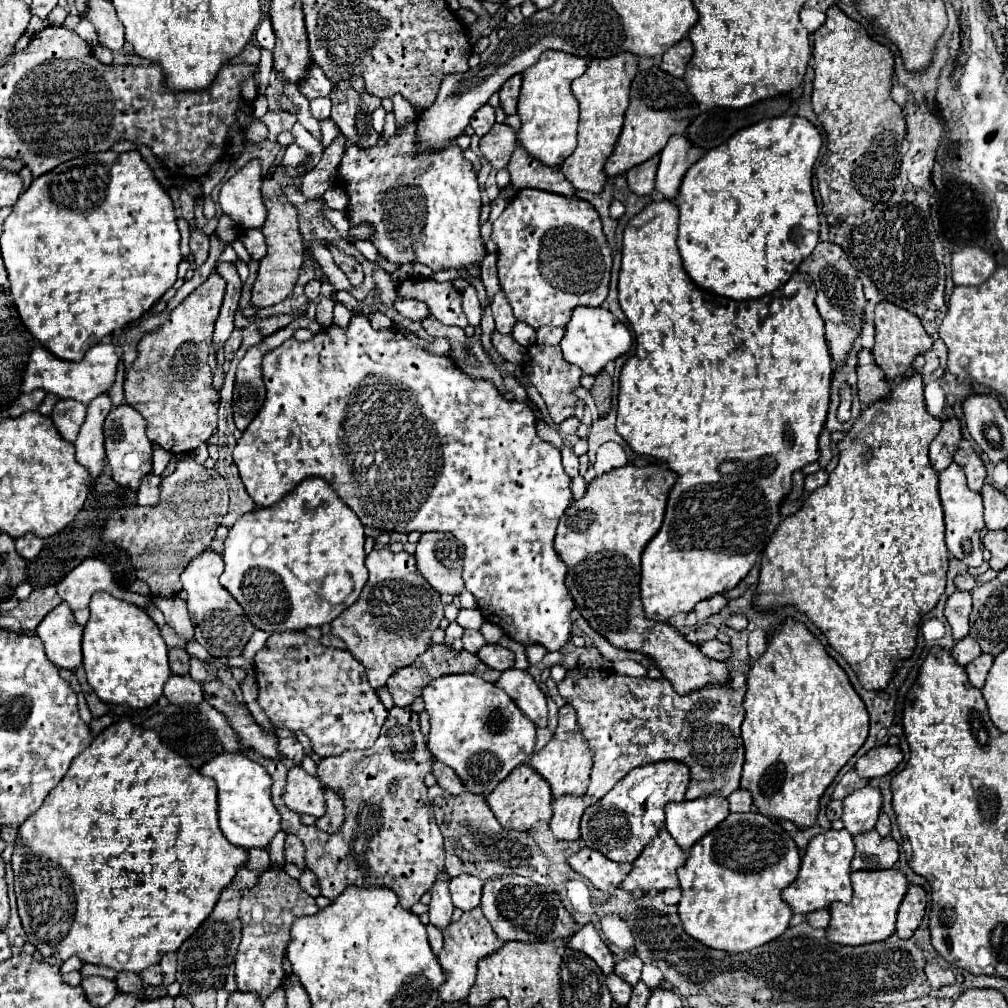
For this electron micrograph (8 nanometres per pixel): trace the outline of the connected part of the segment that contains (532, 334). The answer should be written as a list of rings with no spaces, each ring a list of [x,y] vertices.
[[[516,322],[512,336],[514,336],[514,340],[516,340],[518,344],[522,344],[522,346],[530,346],[530,344],[536,342],[536,330],[530,328],[528,324],[522,324],[522,322]]]

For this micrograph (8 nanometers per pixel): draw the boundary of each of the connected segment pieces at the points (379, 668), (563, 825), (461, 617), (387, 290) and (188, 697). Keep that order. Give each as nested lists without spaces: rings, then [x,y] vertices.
[[[378,548],[366,556],[366,568],[370,572],[370,578],[362,590],[360,600],[348,610],[344,610],[332,622],[332,634],[340,636],[346,642],[348,650],[366,666],[370,686],[380,688],[386,684],[392,672],[410,666],[422,652],[426,652],[426,648],[430,646],[432,632],[440,626],[440,620],[444,618],[444,610],[442,610],[440,594],[420,576],[412,554],[408,552],[394,554],[388,548]]]
[[[560,796],[552,802],[554,816],[550,820],[550,830],[558,840],[578,840],[580,838],[580,818],[584,810],[594,800],[590,796]]]
[[[460,608],[456,622],[458,622],[460,626],[464,626],[464,628],[472,628],[472,630],[478,630],[478,628],[482,626],[484,618],[482,618],[480,610],[468,610],[468,608]]]
[[[378,268],[378,270],[374,272],[374,284],[376,284],[376,290],[382,294],[384,304],[392,306],[392,302],[394,302],[394,298],[396,298],[396,286],[392,284],[390,276],[388,276],[382,268]]]
[[[172,674],[170,680],[164,686],[164,696],[170,700],[170,704],[200,704],[204,700],[202,686],[192,680],[190,676],[176,676]]]

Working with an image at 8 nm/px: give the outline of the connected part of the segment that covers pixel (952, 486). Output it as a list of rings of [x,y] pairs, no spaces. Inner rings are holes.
[[[950,464],[946,470],[940,472],[940,500],[944,508],[944,522],[946,522],[946,546],[952,552],[954,558],[964,562],[966,566],[978,568],[982,560],[982,548],[980,548],[980,532],[984,528],[984,516],[982,516],[982,496],[978,492],[972,492],[966,484],[964,470],[958,464]]]

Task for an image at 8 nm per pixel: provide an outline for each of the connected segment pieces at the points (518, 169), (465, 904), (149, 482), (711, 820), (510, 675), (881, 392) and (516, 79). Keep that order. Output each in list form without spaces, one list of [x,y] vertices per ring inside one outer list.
[[[516,146],[508,170],[510,170],[512,186],[516,190],[538,188],[566,198],[576,198],[574,186],[562,176],[558,166],[546,166],[540,160],[534,160],[522,146]]]
[[[462,874],[450,880],[450,896],[452,896],[452,904],[460,910],[472,910],[480,904],[480,896],[482,896],[482,886],[484,882],[478,880],[476,876],[470,874]]]
[[[146,474],[142,478],[142,484],[140,484],[140,490],[138,490],[138,504],[140,506],[154,506],[158,504],[160,500],[160,476],[156,474]]]
[[[722,796],[670,802],[666,804],[666,828],[676,844],[688,852],[694,842],[716,828],[728,814],[728,800]]]
[[[516,668],[504,670],[496,686],[502,688],[536,726],[546,726],[546,720],[548,720],[546,696],[528,672],[516,670]]]
[[[868,350],[858,354],[858,398],[864,404],[874,400],[884,400],[890,392],[890,384],[884,378],[884,372],[874,362],[874,356]]]
[[[516,74],[500,90],[500,106],[506,112],[506,116],[516,114],[516,102],[518,102],[518,94],[520,94],[520,84],[522,84],[522,76]]]

